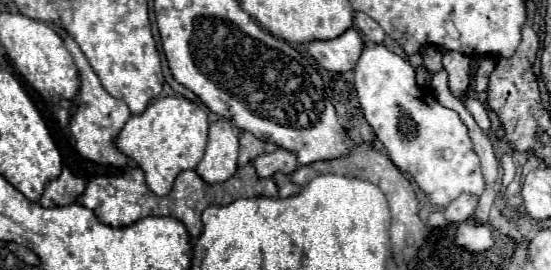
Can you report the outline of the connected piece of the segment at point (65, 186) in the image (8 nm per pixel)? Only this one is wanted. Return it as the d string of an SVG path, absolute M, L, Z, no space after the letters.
M63 168L63 172L51 180L39 200L41 206L53 208L53 206L69 206L77 200L79 190L85 190L85 180L77 178L69 172L69 168Z

